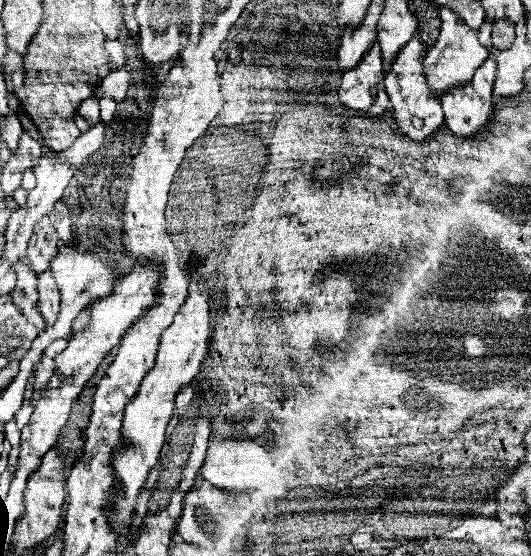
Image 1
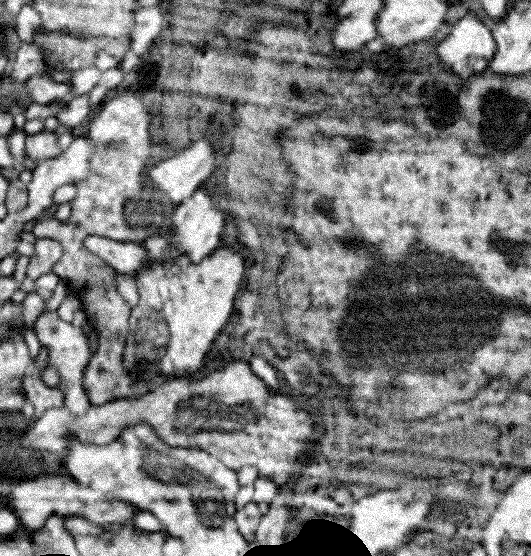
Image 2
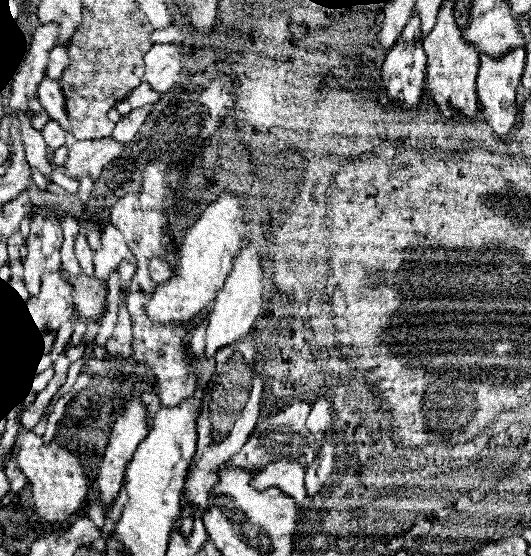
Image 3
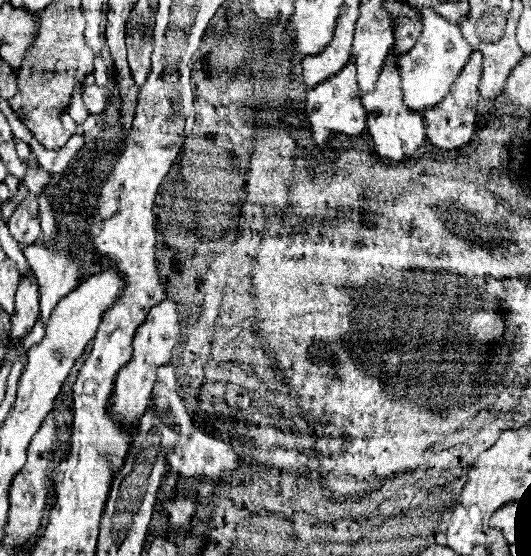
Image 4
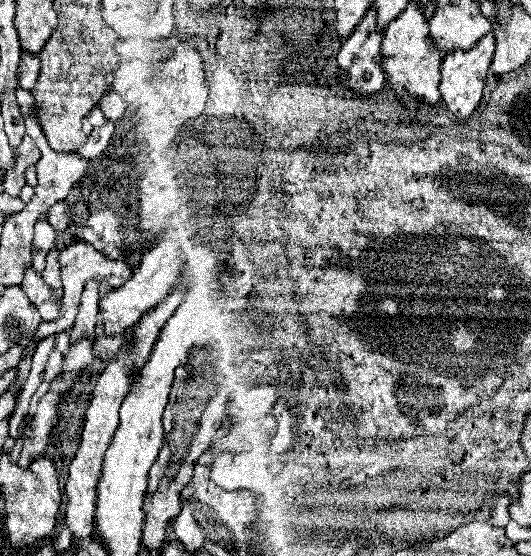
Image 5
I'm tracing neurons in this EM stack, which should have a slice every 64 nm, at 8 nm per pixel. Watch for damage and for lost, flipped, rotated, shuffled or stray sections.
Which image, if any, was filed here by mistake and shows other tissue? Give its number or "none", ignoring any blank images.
none

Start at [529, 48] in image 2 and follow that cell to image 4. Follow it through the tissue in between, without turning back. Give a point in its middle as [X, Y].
[499, 59]

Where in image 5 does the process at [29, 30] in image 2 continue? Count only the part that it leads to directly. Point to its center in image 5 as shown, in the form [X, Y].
[27, 76]

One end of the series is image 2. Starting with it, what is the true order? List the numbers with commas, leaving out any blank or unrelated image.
2, 3, 5, 1, 4

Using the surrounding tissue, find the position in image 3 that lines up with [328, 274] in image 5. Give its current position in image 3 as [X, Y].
[360, 295]

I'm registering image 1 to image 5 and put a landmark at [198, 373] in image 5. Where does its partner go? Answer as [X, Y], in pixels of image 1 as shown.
[198, 378]

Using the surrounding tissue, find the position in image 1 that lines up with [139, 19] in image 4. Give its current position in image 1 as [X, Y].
[158, 10]

